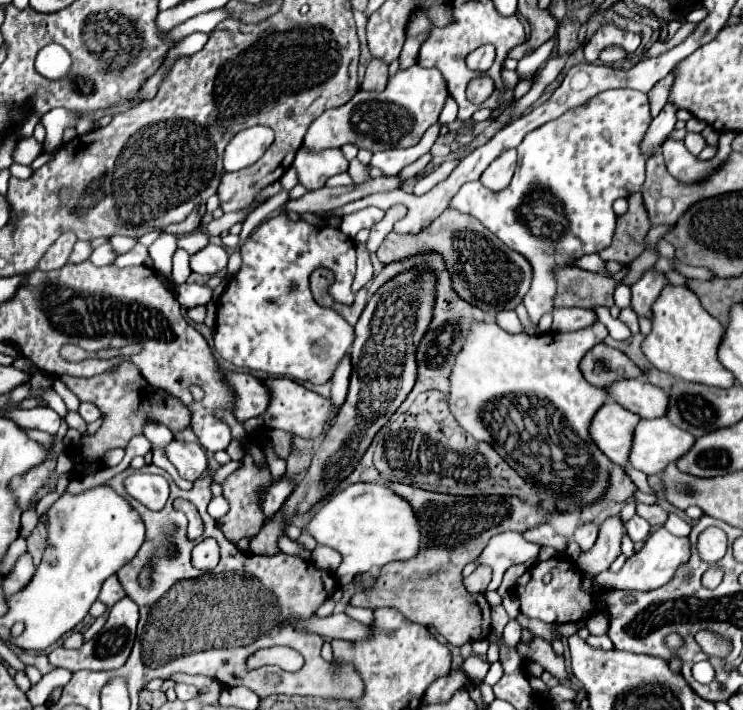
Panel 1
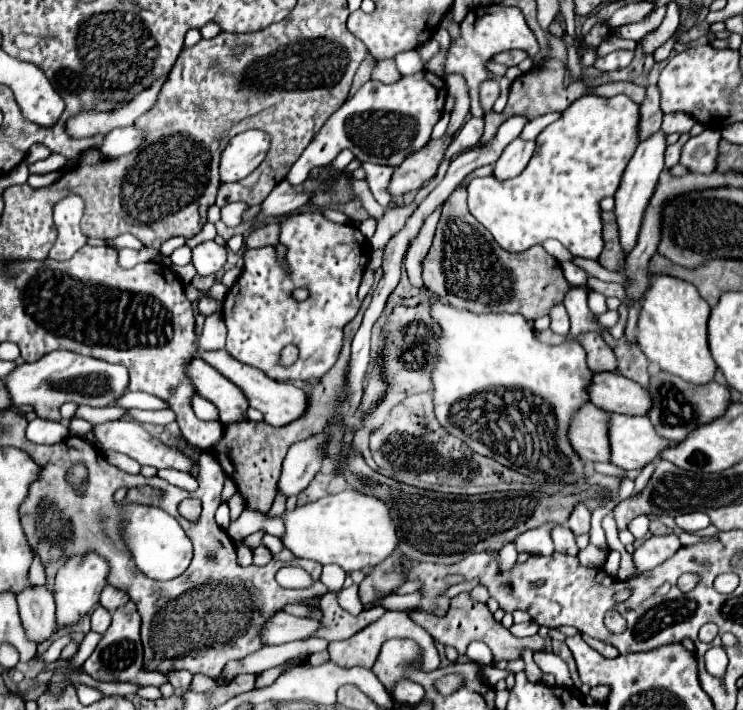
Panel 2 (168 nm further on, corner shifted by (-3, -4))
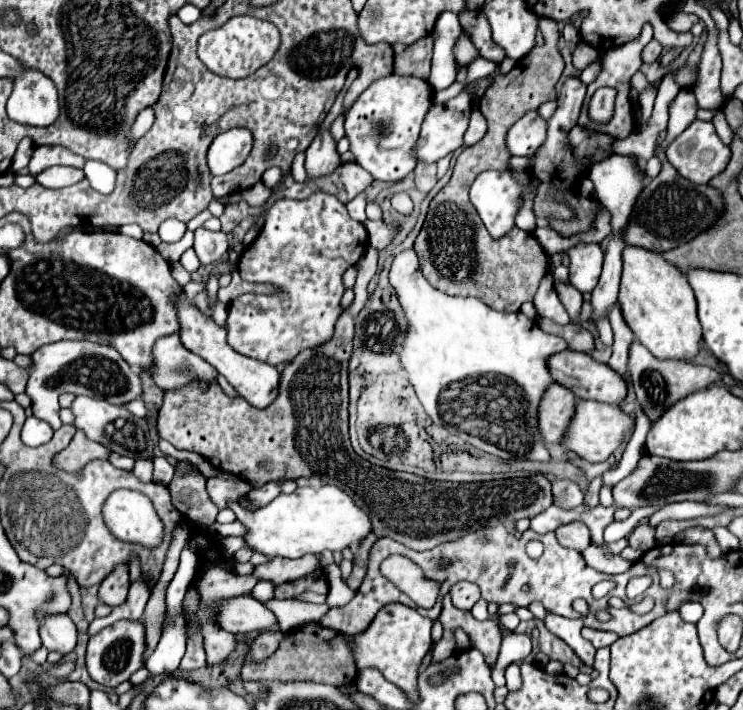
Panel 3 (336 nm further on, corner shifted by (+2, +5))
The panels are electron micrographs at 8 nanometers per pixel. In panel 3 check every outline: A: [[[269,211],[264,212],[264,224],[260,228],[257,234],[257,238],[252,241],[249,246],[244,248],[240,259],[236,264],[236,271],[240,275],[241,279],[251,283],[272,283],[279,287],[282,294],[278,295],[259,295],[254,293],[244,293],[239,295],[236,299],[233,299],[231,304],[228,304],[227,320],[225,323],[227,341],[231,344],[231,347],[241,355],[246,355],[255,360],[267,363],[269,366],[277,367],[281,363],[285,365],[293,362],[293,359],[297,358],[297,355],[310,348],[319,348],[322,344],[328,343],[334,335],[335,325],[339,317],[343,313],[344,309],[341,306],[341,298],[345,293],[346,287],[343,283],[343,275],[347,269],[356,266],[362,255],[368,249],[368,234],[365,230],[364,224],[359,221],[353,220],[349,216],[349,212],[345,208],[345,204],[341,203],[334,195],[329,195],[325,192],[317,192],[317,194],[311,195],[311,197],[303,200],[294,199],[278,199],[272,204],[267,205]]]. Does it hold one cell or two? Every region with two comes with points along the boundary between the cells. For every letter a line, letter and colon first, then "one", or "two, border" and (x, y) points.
A: one

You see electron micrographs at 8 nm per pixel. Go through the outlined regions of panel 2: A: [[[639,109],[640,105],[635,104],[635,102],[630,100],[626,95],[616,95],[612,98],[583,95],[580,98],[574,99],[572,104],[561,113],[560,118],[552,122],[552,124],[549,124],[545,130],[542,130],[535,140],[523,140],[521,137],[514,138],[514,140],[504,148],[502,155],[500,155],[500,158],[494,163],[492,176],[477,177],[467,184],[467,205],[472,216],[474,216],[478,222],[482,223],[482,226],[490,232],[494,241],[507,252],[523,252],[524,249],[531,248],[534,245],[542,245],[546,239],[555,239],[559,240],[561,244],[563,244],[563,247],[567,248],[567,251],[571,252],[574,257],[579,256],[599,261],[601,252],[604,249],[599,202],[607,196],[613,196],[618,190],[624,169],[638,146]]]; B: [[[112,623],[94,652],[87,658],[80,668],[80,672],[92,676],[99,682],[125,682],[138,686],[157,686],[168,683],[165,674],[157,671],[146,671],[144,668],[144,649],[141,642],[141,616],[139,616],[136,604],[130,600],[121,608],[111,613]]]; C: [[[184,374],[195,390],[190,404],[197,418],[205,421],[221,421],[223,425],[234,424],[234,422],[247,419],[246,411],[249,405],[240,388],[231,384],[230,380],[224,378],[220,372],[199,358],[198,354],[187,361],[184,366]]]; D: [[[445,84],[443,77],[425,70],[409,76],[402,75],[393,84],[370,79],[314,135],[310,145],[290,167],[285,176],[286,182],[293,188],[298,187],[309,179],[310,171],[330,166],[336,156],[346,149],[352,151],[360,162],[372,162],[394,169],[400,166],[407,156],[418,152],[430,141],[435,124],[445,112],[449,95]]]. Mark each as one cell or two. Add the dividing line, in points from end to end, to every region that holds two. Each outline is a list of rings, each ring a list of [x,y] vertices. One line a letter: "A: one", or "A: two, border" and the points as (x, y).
A: two, border (535, 140), (535, 148), (531, 158), (517, 175), (504, 180), (497, 179), (492, 175)
B: one
C: two, border (195, 394), (198, 393), (205, 397), (213, 405), (219, 420)
D: one

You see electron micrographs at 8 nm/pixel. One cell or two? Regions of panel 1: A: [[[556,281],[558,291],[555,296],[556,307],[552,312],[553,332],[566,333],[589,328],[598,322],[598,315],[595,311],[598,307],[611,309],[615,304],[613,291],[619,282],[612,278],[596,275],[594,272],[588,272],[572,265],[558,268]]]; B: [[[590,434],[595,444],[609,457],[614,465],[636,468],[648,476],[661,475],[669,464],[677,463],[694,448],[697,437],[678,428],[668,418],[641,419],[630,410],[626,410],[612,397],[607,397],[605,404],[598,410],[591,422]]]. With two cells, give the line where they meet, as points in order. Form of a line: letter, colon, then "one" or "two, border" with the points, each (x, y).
A: two, border (556, 307), (581, 306), (594, 310)
B: two, border (642, 419), (634, 428), (628, 464)

